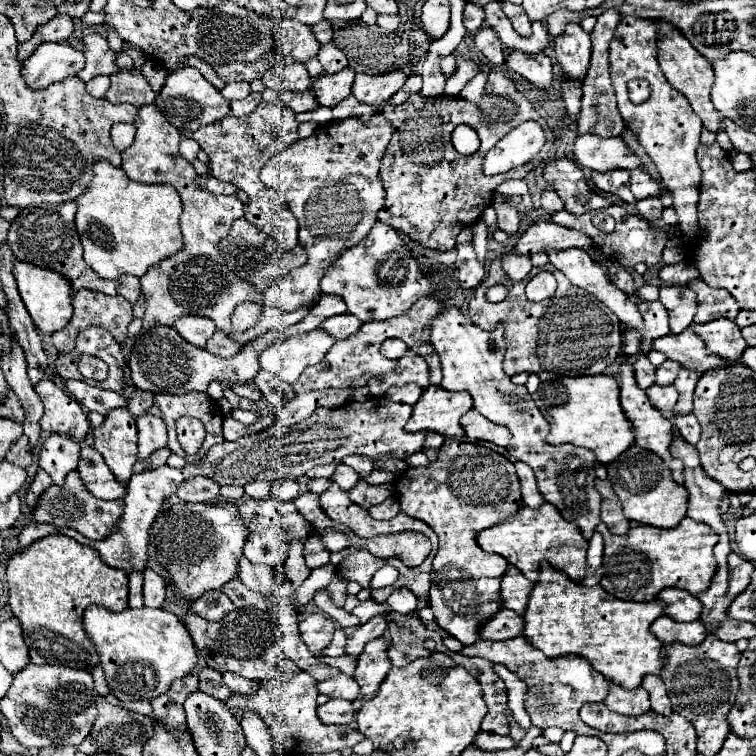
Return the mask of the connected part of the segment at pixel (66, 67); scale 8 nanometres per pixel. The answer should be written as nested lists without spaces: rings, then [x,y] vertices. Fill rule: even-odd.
[[[41,44],[25,62],[23,76],[27,86],[45,88],[51,82],[65,80],[67,76],[79,74],[85,68],[83,52],[69,44]]]

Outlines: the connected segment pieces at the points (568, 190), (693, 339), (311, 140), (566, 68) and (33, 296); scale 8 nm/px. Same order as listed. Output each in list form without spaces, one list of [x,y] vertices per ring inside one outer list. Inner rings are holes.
[[[555,160],[545,166],[545,178],[555,184],[555,192],[565,204],[565,210],[571,214],[587,214],[595,210],[609,208],[611,202],[605,196],[593,192],[585,178],[583,170],[571,160]]]
[[[689,328],[681,334],[661,336],[659,340],[655,340],[653,348],[663,352],[671,360],[677,360],[681,366],[687,366],[697,372],[707,372],[711,368],[731,364],[729,360],[723,360],[715,354],[709,354],[703,340],[699,336],[695,336],[695,332],[691,332]]]
[[[375,112],[367,122],[359,122],[351,118],[343,122],[327,122],[319,126],[309,138],[299,138],[293,146],[275,154],[265,164],[265,168],[261,170],[261,182],[265,186],[271,186],[275,192],[281,192],[283,198],[287,200],[291,212],[299,222],[299,242],[309,254],[309,260],[305,266],[283,276],[265,292],[265,304],[275,304],[285,312],[301,310],[313,304],[321,295],[319,287],[321,276],[323,276],[321,272],[325,272],[331,260],[339,256],[345,248],[351,248],[351,244],[361,242],[361,238],[369,234],[369,230],[377,222],[377,212],[383,206],[383,198],[385,198],[385,190],[377,174],[379,174],[379,160],[391,140],[391,132],[393,132],[391,124],[379,112]],[[309,272],[317,272],[317,278],[303,276]]]
[[[567,24],[565,32],[555,38],[555,58],[563,76],[573,82],[581,82],[591,58],[589,34],[583,32],[579,24]]]
[[[21,260],[15,262],[13,274],[15,274],[15,280],[17,280],[19,294],[21,294],[25,306],[27,306],[31,318],[33,318],[33,324],[47,334],[63,330],[69,324],[71,312],[73,312],[71,282],[61,272],[55,272],[51,268],[41,268],[41,266],[35,266],[35,264],[27,264],[27,262],[21,262]]]

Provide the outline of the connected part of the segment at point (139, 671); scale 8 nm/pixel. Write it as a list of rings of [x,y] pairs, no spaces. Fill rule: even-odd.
[[[87,606],[83,616],[83,626],[97,648],[107,684],[119,700],[153,700],[155,696],[167,692],[173,680],[191,674],[197,664],[197,652],[187,628],[181,624],[181,620],[175,614],[163,608],[151,610],[143,606],[139,610],[125,608],[123,612],[111,612],[105,610],[103,606]]]

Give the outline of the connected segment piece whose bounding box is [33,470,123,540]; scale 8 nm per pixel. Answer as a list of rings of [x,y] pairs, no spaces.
[[[73,470],[67,474],[67,480],[63,486],[51,486],[47,488],[47,492],[41,494],[35,512],[33,512],[33,520],[35,522],[49,522],[55,526],[69,526],[79,530],[83,536],[91,538],[91,540],[103,540],[111,534],[113,524],[119,520],[119,516],[123,514],[123,500],[101,500],[91,496],[91,492],[87,492],[87,488],[83,488],[83,482],[79,480],[79,474]]]

